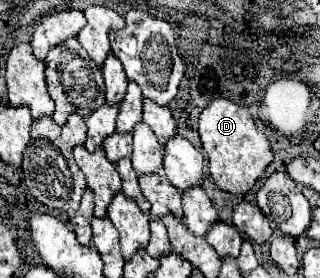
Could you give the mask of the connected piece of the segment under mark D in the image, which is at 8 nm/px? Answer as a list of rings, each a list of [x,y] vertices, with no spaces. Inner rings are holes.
[[[217,99],[201,111],[199,117],[201,147],[209,159],[209,173],[219,189],[231,195],[245,195],[251,191],[267,165],[273,161],[273,151],[267,137],[255,127],[249,109],[229,99]]]

